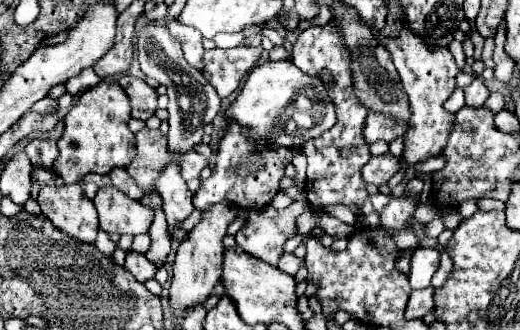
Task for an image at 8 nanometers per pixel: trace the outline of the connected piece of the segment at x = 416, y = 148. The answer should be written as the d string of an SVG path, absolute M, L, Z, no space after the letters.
M411 29L401 31L399 37L387 37L387 39L379 31L377 39L393 55L393 63L401 77L401 85L403 85L405 93L409 95L411 119L407 123L405 149L403 149L401 161L407 163L407 167L413 167L417 163L425 163L431 157L437 157L447 143L447 135L451 133L451 123L453 123L455 115L447 113L443 109L443 103L451 97L451 93L455 89L455 75L459 73L459 69L457 69L455 59L449 49L445 49L445 47L429 49L423 43L423 39L417 33L413 33Z

